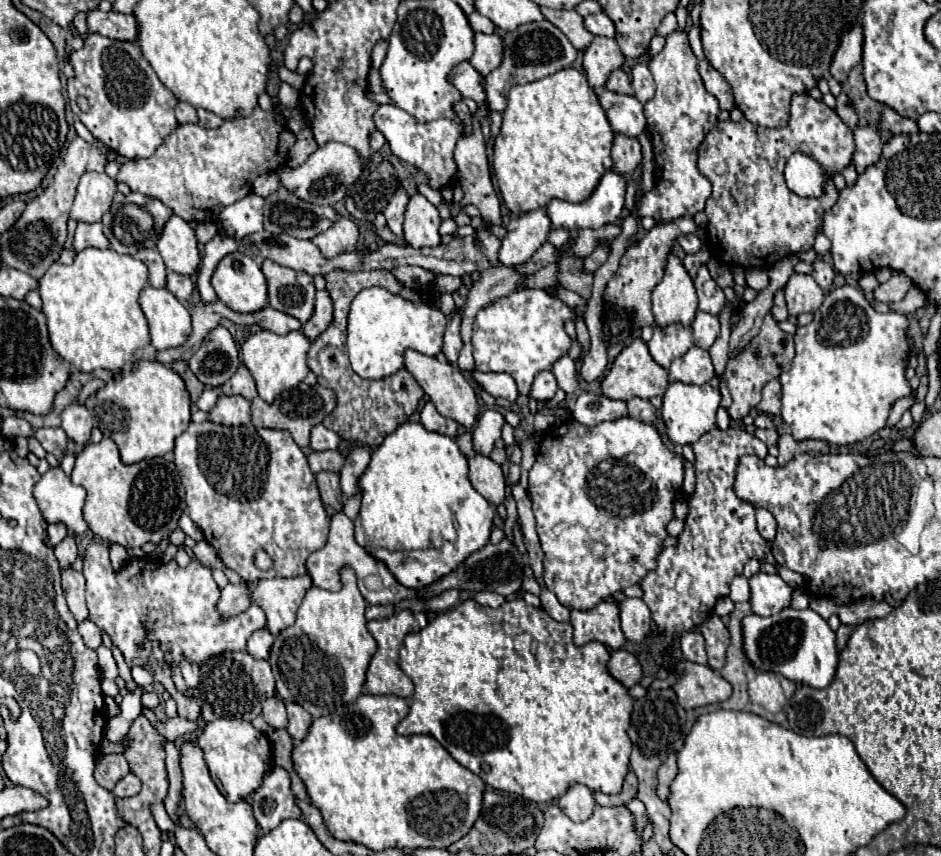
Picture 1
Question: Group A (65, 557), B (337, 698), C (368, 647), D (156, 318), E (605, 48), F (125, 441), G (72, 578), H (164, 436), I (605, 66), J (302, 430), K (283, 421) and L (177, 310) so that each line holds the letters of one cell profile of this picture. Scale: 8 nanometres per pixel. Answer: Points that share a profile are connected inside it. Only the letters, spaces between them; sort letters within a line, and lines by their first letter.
A
B C
D L
E I
F H
G
J K

